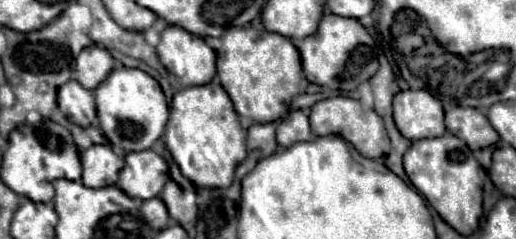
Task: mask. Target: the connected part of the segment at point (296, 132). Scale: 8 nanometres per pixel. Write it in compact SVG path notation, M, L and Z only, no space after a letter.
M296 110L284 116L276 128L276 140L282 148L288 148L300 140L312 140L312 138L314 134L310 130L308 116L302 110Z

